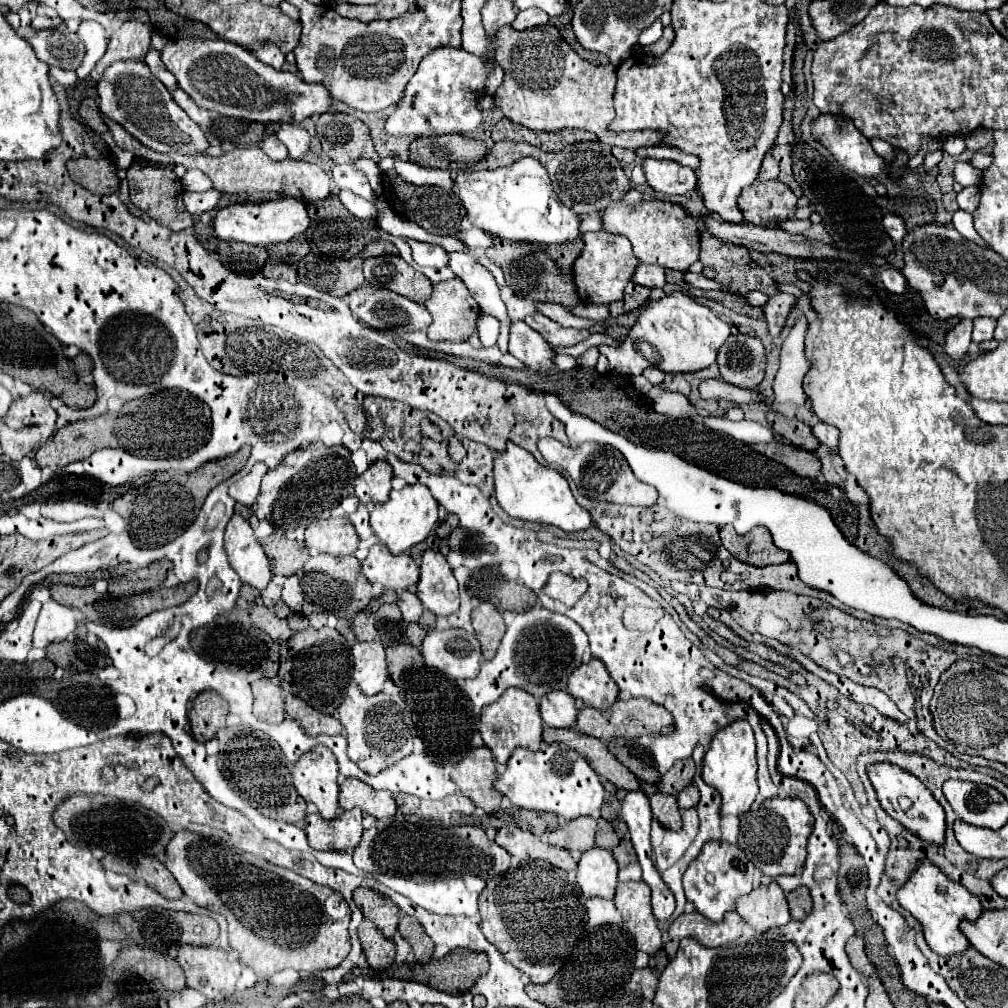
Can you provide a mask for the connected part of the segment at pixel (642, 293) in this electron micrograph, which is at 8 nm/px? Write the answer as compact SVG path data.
M629 283L629 285L625 287L625 297L623 297L621 301L609 305L611 317L619 317L619 315L623 315L623 313L629 313L629 311L633 311L633 309L645 305L645 303L649 301L649 297L651 297L651 289Z

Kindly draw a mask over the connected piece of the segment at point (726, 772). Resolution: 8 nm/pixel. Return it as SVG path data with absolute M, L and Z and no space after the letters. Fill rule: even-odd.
M737 719L715 733L703 759L703 781L721 793L721 815L743 815L749 811L757 795L757 759L755 735L747 721Z

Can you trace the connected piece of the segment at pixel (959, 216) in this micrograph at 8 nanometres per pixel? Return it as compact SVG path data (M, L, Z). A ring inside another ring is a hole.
M957 209L957 211L953 213L953 227L955 227L963 237L967 237L967 239L975 241L977 245L987 247L987 243L985 243L983 239L979 239L979 233L977 233L977 231L975 231L975 227L973 227L973 217L971 217L967 211Z

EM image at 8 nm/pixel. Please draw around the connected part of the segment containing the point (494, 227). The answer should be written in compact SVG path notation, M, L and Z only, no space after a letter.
M525 157L505 169L471 169L471 173L457 171L453 183L467 209L469 223L489 235L543 245L571 243L581 237L581 215L559 203L545 167L531 157Z

